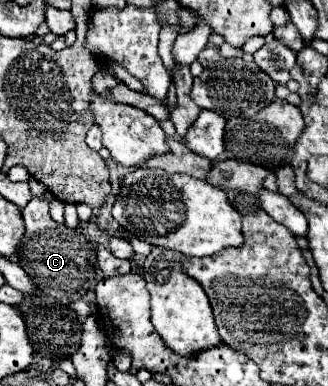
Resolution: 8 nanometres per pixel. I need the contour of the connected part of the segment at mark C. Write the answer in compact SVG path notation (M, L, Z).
M46 191L42 197L32 197L30 203L22 209L26 233L16 249L16 255L22 269L30 275L30 279L42 293L62 303L70 303L78 301L90 287L94 287L98 267L96 243L88 241L80 231L54 221L48 213L52 199L54 197Z

